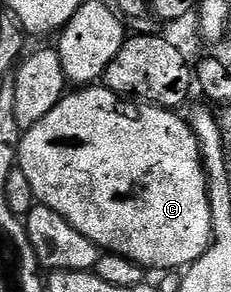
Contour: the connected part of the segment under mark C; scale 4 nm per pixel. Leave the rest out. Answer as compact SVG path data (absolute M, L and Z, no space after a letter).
M81 87L76 91L66 92L60 103L51 111L47 111L47 115L43 115L43 119L39 119L39 123L35 123L35 127L24 130L21 146L17 148L16 164L23 171L23 175L27 175L27 180L31 182L34 198L40 204L58 212L75 231L79 231L80 235L85 235L101 251L123 255L146 271L152 271L152 269L159 269L158 271L184 270L195 264L208 251L209 245L213 241L214 222L211 219L207 179L205 178L205 168L201 166L199 143L193 133L193 128L180 112L172 109L160 109L158 105L147 105L136 99L120 97L118 93L112 93L104 87Z

